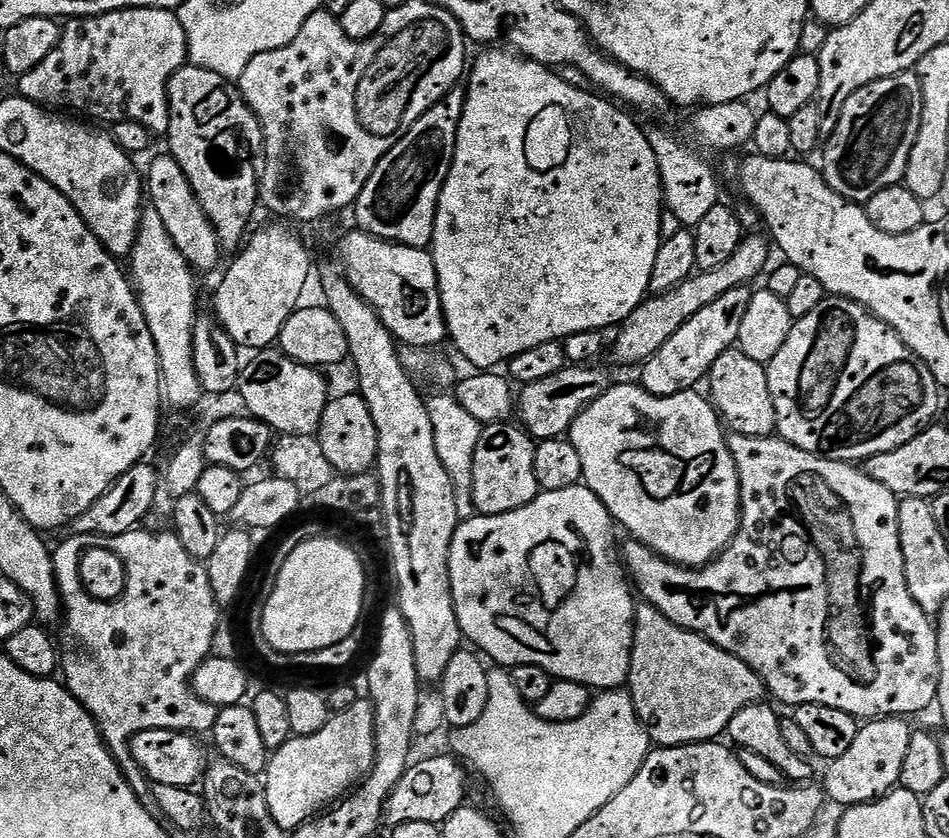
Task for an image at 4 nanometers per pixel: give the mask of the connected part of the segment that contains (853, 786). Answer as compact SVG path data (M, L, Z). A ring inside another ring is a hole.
M881 718L869 720L863 725L854 738L850 750L842 758L834 758L824 772L822 787L825 797L839 806L869 804L892 791L900 782L902 762L906 758L906 749L910 746L914 728L904 718Z

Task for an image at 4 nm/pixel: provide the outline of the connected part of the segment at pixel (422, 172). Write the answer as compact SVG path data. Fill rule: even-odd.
M453 90L444 95L378 162L374 174L356 199L354 213L361 229L393 244L427 249L432 242L438 198L454 162L458 126L464 113L465 93Z

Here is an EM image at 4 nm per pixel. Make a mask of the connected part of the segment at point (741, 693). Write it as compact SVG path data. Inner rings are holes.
M645 602L637 603L636 606L636 625L626 688L632 693L634 710L638 710L638 718L653 745L662 748L702 744L723 737L727 733L730 718L734 718L738 710L746 710L746 706L759 704L766 696L763 678L753 668L746 666L746 662L722 650L704 636L670 622L666 614L659 612L653 604Z

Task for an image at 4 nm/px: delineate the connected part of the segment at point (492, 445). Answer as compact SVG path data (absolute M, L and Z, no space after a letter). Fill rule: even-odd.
M515 423L483 425L473 460L472 494L479 515L506 514L526 506L535 496L540 495L542 489L534 474L536 446L537 441Z

